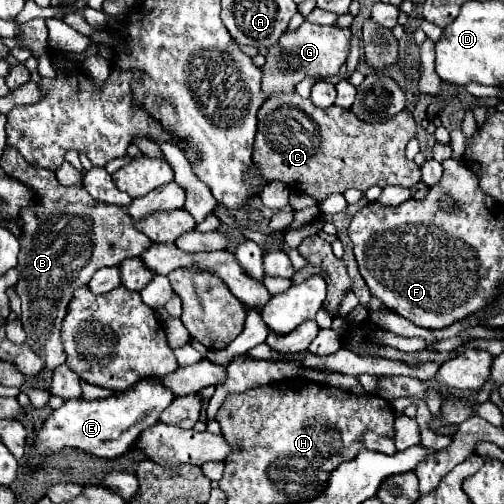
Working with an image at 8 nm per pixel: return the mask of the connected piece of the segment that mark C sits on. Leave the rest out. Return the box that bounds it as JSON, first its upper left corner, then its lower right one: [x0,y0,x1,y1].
[254,92,420,202]

